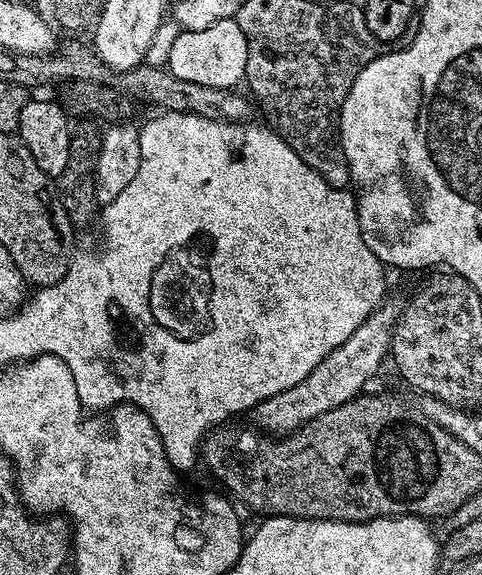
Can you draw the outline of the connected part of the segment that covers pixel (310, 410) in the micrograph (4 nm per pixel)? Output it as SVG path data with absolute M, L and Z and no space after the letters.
M375 314L363 322L342 345L322 360L322 364L318 364L318 368L314 368L314 372L310 372L310 376L306 376L306 380L298 380L294 388L286 388L286 392L278 392L253 406L250 417L260 422L259 429L273 430L277 439L286 438L310 424L310 420L357 397L383 360L385 362L391 347L392 322L382 315Z

